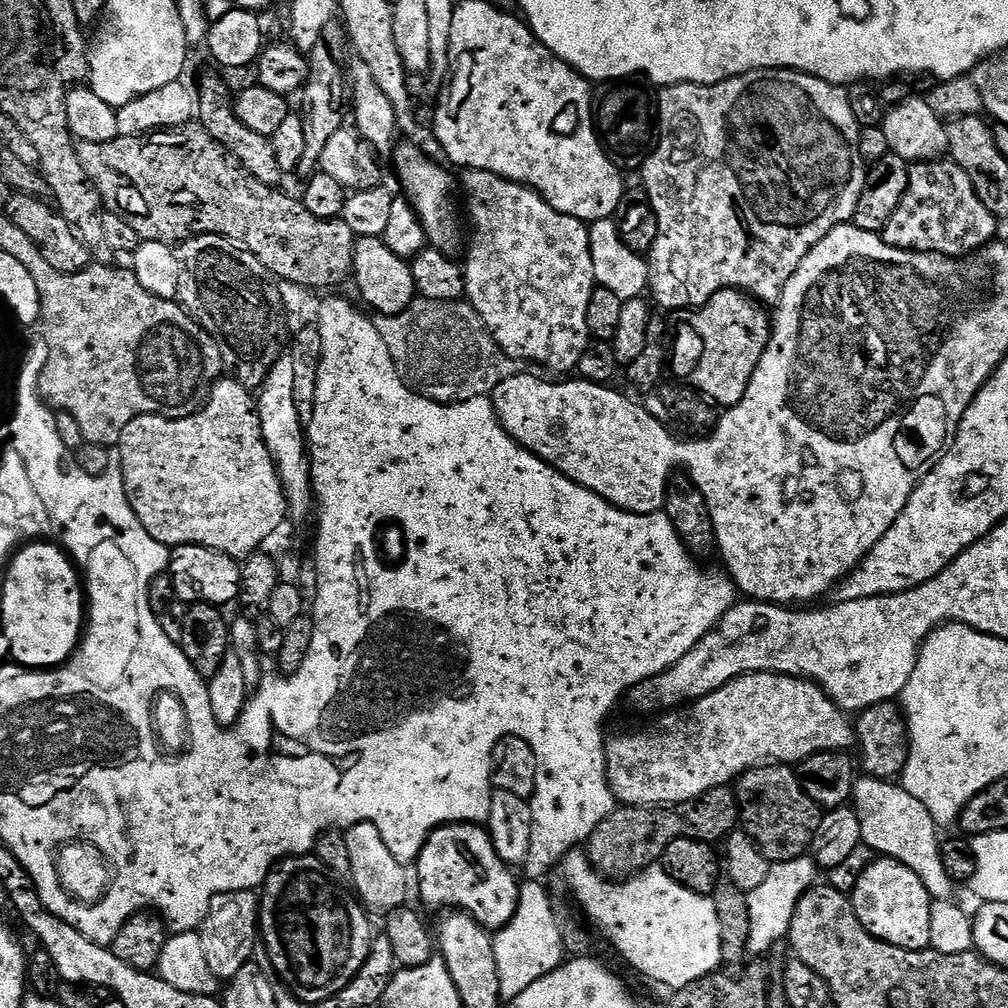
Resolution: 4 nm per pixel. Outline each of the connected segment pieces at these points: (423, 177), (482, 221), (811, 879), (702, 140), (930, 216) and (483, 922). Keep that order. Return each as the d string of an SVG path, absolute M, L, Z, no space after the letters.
M404 142L395 149L394 163L396 162L396 172L400 175L400 184L404 187L403 195L416 208L417 214L424 227L424 233L428 235L429 241L441 252L449 254L455 253L455 240L460 236L460 220L462 224L462 216L456 213L456 204L458 208L458 180L451 176L446 169L440 164L435 164L430 157L427 156L423 147L417 146L411 142Z
M473 168L467 169L462 176L462 204L468 207L468 216L466 212L466 220L472 223L472 241L468 244L468 257L465 260L462 260L462 267L464 269L464 294L467 300L467 303L471 304L472 308L477 314L482 318L482 322L488 328L488 332L496 341L498 346L506 355L515 360L527 360L529 364L541 364L543 368L548 369L549 373L556 374L556 372L564 372L560 374L568 374L573 370L576 370L579 366L579 360L584 354L588 351L590 347L590 337L588 334L588 323L586 322L586 309L590 307L590 294L598 287L596 279L594 278L594 258L590 254L590 234L588 233L589 225L585 221L574 218L573 216L567 216L562 214L558 210L554 210L554 206L550 206L537 192L532 191L531 188L525 188L523 184L515 184L512 180L507 180L502 178L498 174L490 174L489 172L483 172L482 170L474 170Z
M805 854L790 862L772 864L758 890L747 893L750 912L750 936L748 951L753 957L760 958L776 943L783 941L790 930L790 922L794 918L794 910L802 898L817 883L818 869L811 855Z
M756 68L752 72L747 72L741 76L735 76L729 80L723 80L717 84L670 84L659 89L660 100L658 96L658 146L652 152L652 157L646 161L642 169L644 181L642 187L646 195L650 198L650 202L654 206L654 214L658 214L658 238L654 242L650 259L648 260L648 274L650 277L650 296L657 305L661 304L664 308L684 308L680 310L695 310L708 301L714 294L718 294L724 288L739 288L741 292L747 292L749 296L755 298L761 305L771 306L779 305L780 295L784 292L786 282L790 282L790 278L794 274L794 270L798 270L798 266L802 266L802 258L806 258L806 254L810 254L810 250L814 250L814 246L818 242L822 242L822 238L826 238L826 234L830 234L830 230L834 230L840 224L846 224L852 221L858 206L858 198L864 189L864 183L868 177L866 165L862 158L862 150L860 149L860 123L856 121L854 110L848 101L848 93L841 85L831 84L817 76L811 76L808 72L793 72L790 68Z
M951 158L916 162L909 167L906 194L882 233L890 246L907 252L937 252L967 258L998 236L998 219L974 192L966 170Z
M443 824L441 828L436 828L428 836L428 841L422 846L420 851L420 857L414 861L414 869L416 868L416 876L414 872L414 884L420 887L420 900L428 908L444 908L440 910L459 910L468 913L469 916L473 916L475 920L484 928L489 930L499 930L504 928L511 919L514 918L515 912L519 906L519 892L520 884L518 883L518 876L516 876L511 867L502 862L502 858L498 858L498 850L494 850L494 842L492 841L492 835L489 834L487 827L479 824Z

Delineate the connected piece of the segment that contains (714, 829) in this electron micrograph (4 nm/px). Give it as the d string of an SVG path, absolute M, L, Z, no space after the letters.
M725 786L715 788L706 794L702 794L697 800L688 800L684 804L675 806L657 806L654 808L634 808L631 806L618 806L594 830L594 834L589 838L586 851L588 861L595 866L601 876L613 881L623 882L630 876L638 876L646 868L651 868L663 857L666 846L675 840L701 840L710 845L715 845L716 840L723 841L732 835L738 828L738 805L736 803L736 794L731 787Z

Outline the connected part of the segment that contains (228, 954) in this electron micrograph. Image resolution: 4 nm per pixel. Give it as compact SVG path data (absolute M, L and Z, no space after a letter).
M255 891L231 892L230 894L218 894L210 902L210 910L206 914L203 924L198 929L198 935L202 942L202 950L206 954L206 962L210 962L210 970L221 982L232 981L243 967L253 959L252 951L258 948L260 936L260 897Z

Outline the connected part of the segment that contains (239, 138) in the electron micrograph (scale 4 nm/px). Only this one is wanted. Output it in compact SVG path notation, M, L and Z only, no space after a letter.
M204 76L201 78L200 88L198 87L198 120L227 152L234 154L234 158L238 158L238 162L242 162L242 166L246 166L246 170L254 174L254 178L273 186L281 183L279 180L282 179L282 173L271 139L255 133L246 126L245 122L239 120L235 112L233 93L228 93L228 84L222 77Z

